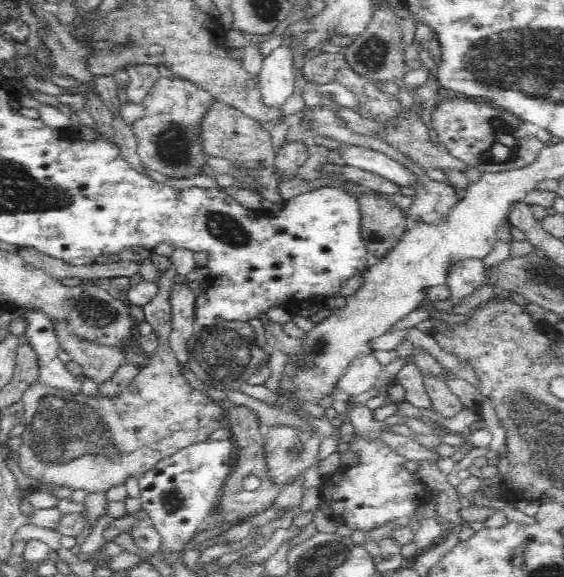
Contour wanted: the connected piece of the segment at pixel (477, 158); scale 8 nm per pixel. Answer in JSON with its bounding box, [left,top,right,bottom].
[431,99,543,172]

